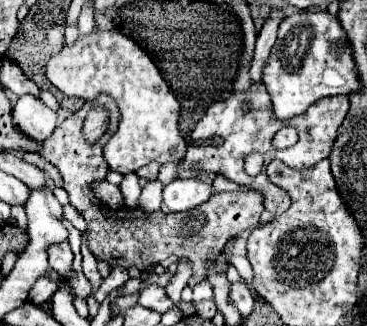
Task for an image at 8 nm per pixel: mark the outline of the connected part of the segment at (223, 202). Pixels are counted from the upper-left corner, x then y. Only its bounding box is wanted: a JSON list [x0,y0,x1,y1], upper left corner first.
[39,101,263,287]

